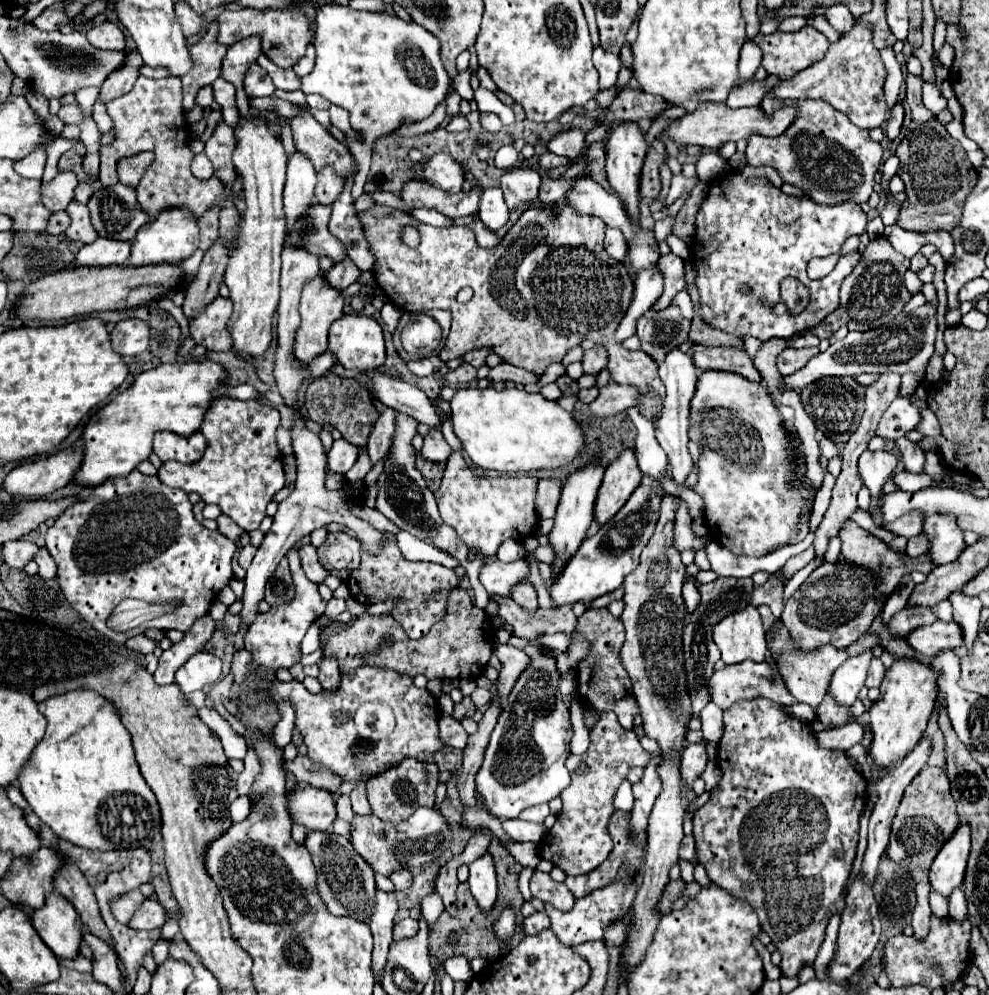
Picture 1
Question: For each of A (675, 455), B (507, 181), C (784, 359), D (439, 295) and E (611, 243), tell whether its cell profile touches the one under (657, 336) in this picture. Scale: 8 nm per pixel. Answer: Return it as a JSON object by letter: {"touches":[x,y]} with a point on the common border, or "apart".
{"A":{"touches":[666,354]},"B":"apart","C":"apart","D":{"touches":[649,356]},"E":"apart"}

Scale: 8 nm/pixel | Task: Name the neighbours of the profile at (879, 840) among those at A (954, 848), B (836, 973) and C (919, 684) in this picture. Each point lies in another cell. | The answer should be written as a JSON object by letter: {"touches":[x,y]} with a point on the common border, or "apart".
{"A":"apart","B":{"touches":[864,881]},"C":{"touches":[905,756]}}

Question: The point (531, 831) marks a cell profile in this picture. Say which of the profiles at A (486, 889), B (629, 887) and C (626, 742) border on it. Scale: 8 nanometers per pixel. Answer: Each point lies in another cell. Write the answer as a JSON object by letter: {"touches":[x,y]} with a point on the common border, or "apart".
{"A":"apart","B":"apart","C":{"touches":[543,837]}}

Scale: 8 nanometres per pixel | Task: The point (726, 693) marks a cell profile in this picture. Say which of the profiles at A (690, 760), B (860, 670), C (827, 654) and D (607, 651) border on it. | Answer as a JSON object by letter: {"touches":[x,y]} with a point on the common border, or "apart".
{"A":"apart","B":"apart","C":{"touches":[789,692]},"D":"apart"}

